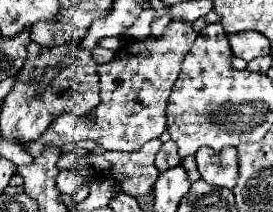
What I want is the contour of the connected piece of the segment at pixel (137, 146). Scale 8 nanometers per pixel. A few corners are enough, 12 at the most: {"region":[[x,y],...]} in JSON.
{"region":[[171,20],[97,66],[101,104],[55,118],[35,142],[141,150],[199,32]]}

